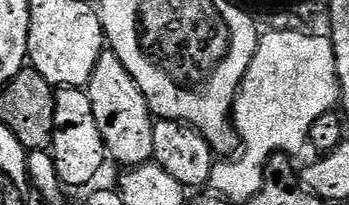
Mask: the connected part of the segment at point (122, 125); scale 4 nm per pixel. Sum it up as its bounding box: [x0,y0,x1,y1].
[87,51,155,168]

